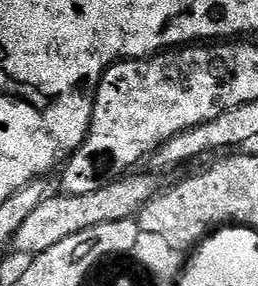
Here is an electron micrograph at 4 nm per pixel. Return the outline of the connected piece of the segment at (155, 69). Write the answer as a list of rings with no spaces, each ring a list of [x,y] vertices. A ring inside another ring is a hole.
[[[117,61],[104,72],[94,90],[94,106],[90,118],[88,134],[80,148],[71,158],[62,178],[65,195],[84,195],[92,193],[103,186],[104,172],[116,171],[120,174],[129,171],[136,162],[150,152],[157,153],[166,141],[172,140],[181,133],[191,129],[192,118],[184,118],[184,110],[180,110],[180,102],[168,102],[168,86],[162,82],[160,64],[152,66],[135,66],[133,61]]]

